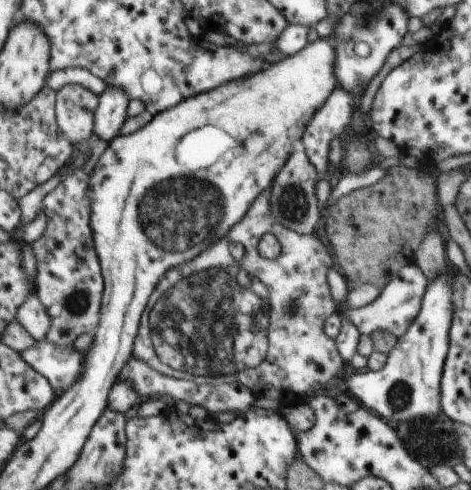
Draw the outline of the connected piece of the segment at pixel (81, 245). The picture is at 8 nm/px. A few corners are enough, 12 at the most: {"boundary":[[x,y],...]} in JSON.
{"boundary":[[89,169],[44,200],[30,244],[45,340],[75,344],[102,319]]}

